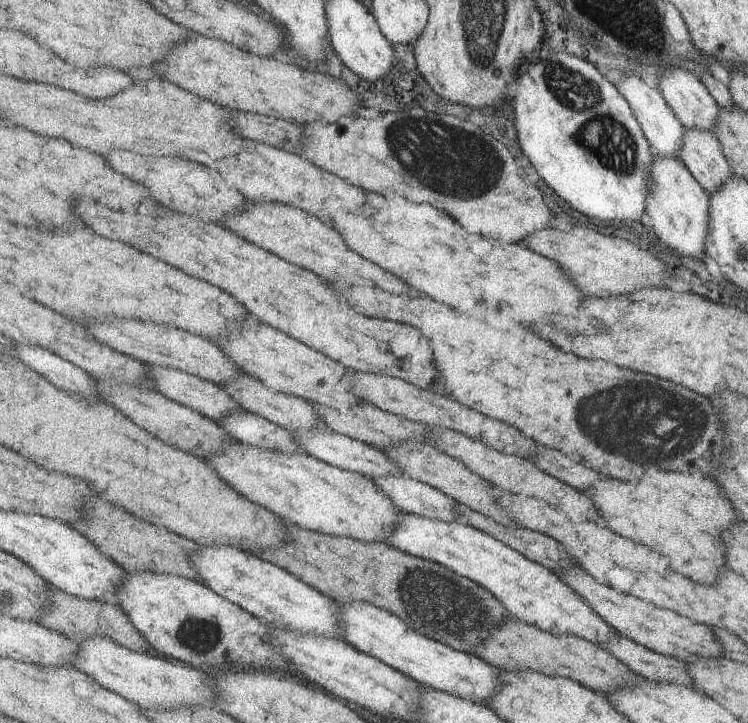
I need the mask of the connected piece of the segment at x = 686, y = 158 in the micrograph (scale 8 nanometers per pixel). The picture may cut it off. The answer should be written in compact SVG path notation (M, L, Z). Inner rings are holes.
M687 129L679 156L708 194L719 190L732 176L722 145L711 131Z

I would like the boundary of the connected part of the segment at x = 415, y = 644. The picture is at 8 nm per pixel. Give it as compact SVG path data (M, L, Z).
M363 602L340 604L339 612L343 614L345 641L361 652L378 657L393 668L401 670L403 674L411 676L422 685L484 704L501 692L502 670L482 657L458 651L452 646L425 636L422 632L417 632L395 613Z

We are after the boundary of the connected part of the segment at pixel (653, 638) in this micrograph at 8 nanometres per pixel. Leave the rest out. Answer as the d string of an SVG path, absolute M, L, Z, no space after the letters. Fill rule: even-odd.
M575 564L569 565L569 568L559 575L623 637L630 638L648 649L665 654L665 656L683 658L683 660L687 660L687 663L697 662L697 658L701 660L701 658L711 658L711 656L719 654L719 644L713 640L711 628L706 624L693 622L689 617L674 610L663 610L655 604L647 604L641 598L617 593L617 590L609 588L609 585L599 583L594 576ZM685 628L687 628L687 632L685 632ZM675 652L687 654L687 656L679 656Z

